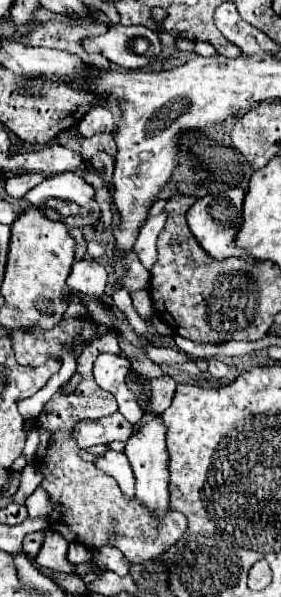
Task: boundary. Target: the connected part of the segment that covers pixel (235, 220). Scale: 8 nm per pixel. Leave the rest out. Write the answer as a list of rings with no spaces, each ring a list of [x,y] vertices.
[[[231,188],[227,192],[215,194],[215,196],[205,196],[199,198],[187,212],[187,224],[193,232],[193,236],[197,238],[197,242],[207,250],[209,256],[223,260],[225,254],[231,254],[235,258],[242,258],[248,263],[254,262],[245,252],[241,252],[241,248],[237,248],[233,244],[233,238],[241,226],[241,210],[243,210],[243,198],[245,198],[245,190],[243,188]]]

